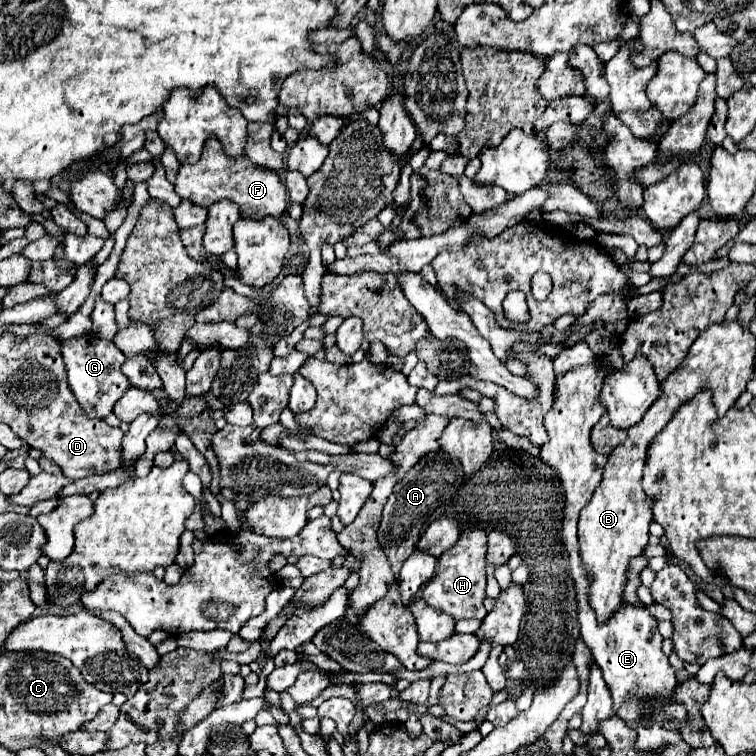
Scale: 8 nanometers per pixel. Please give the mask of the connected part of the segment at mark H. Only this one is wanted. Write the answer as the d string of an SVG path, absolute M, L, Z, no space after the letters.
M482 528L464 530L458 542L438 558L436 572L432 580L424 586L422 598L436 610L442 610L456 620L460 618L482 620L486 616L486 608L482 604L486 596L486 552L488 552L486 532Z

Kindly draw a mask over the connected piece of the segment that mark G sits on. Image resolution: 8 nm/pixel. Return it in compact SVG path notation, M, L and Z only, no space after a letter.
M80 336L80 338L62 340L62 356L64 356L66 372L68 372L68 386L74 392L86 416L104 420L108 414L112 414L116 400L122 398L126 388L130 388L128 380L120 372L120 366L126 356L110 340L102 340L96 336Z

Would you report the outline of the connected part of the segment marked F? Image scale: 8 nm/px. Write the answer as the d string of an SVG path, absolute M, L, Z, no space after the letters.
M216 136L208 138L202 156L194 166L180 166L174 190L180 198L186 198L202 208L210 208L220 200L232 200L240 206L240 214L246 218L280 218L288 206L286 186L274 172L262 170L262 166L252 164L246 156L240 156L236 160L228 158Z

